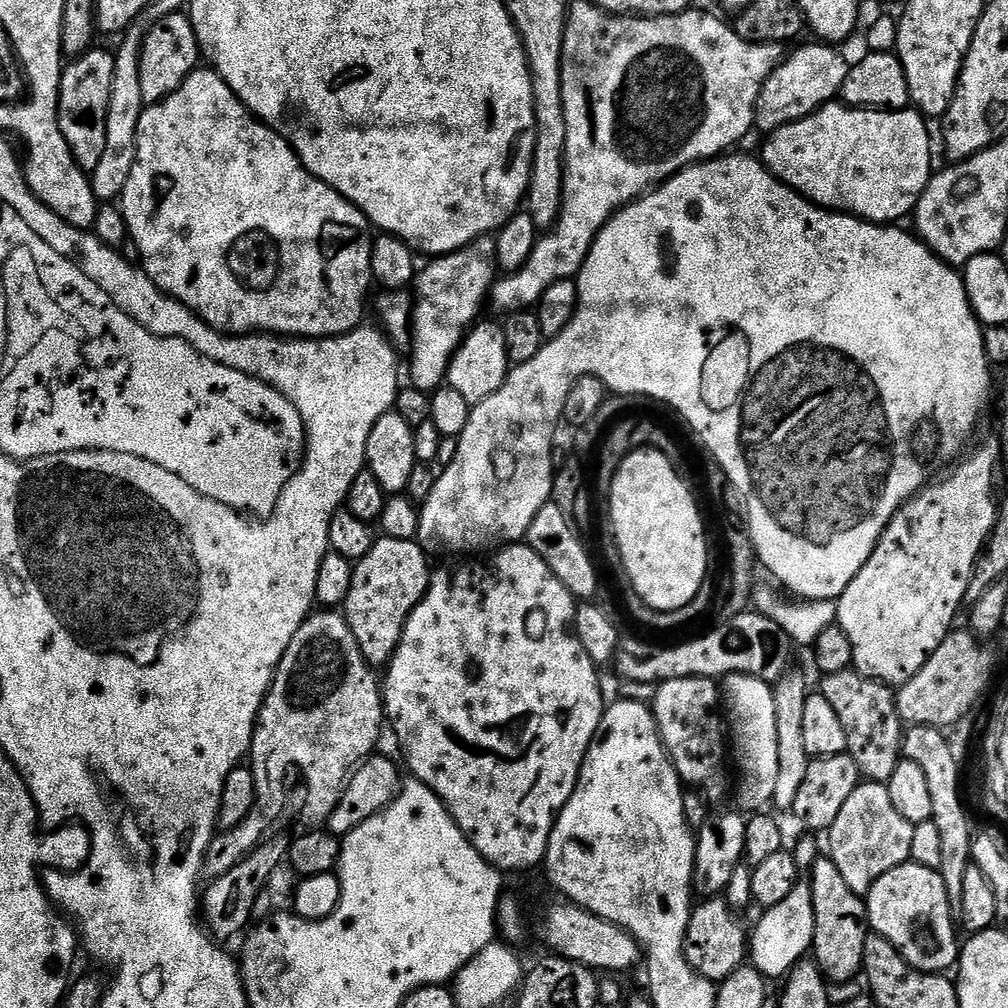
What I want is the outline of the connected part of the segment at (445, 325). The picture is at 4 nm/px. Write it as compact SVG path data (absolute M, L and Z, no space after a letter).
M479 236L465 248L448 252L427 261L428 265L419 269L414 281L414 307L410 317L410 353L412 352L411 387L429 394L445 383L452 356L464 342L470 329L481 319L480 307L486 304L492 291L492 285L498 279L496 267L496 241L492 236Z

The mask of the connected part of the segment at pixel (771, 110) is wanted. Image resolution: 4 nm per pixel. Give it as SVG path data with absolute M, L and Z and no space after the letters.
M815 42L808 44L805 48L800 48L797 52L789 51L784 59L776 65L776 68L768 77L760 91L760 97L756 103L755 127L759 128L761 133L771 134L777 128L784 124L792 124L796 120L809 116L811 112L817 112L825 104L835 101L840 96L840 88L846 82L846 74L850 67L849 61L844 61L844 56L835 47L829 46L824 42Z

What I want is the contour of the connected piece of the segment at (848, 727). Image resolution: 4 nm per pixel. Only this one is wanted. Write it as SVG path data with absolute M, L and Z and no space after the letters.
M855 670L830 674L821 679L819 695L834 706L846 734L847 756L854 758L861 777L868 782L886 782L902 759L905 725L896 709L896 692L889 685L870 680Z

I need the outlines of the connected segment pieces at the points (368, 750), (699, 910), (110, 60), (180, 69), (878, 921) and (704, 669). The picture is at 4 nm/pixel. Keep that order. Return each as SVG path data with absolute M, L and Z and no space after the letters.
M320 610L304 621L298 634L294 634L284 657L280 659L280 666L272 678L272 686L256 718L256 728L252 731L250 767L256 783L256 801L241 824L213 836L204 855L202 876L205 881L217 880L226 874L226 870L234 870L234 866L238 866L238 862L242 862L242 858L250 855L269 835L268 827L279 818L280 807L284 804L284 783L288 780L291 768L297 768L301 778L308 780L309 818L327 821L330 813L338 806L344 786L354 769L377 751L380 730L386 724L382 684L372 672L375 672L373 665L365 662L350 626L339 611Z
M704 898L693 907L692 917L686 926L684 939L684 963L702 978L719 982L730 978L746 962L750 952L750 940L746 928L740 925L737 913L723 898Z
M89 50L77 56L60 74L60 101L58 122L78 166L83 172L92 173L94 166L106 150L106 110L110 106L110 82L114 82L115 55Z
M183 11L163 16L151 26L153 28L149 27L144 33L144 49L140 52L140 78L145 105L159 104L177 92L185 78L197 71L202 60L194 26Z
M909 862L882 874L868 891L866 907L871 931L890 941L911 968L944 974L957 967L962 947L956 941L958 924L937 869Z
M747 610L734 619L717 623L717 628L709 630L697 640L676 644L673 648L659 648L656 644L643 644L640 640L623 641L616 653L614 667L625 681L646 682L662 685L674 678L723 678L726 676L752 676L775 686L789 671L794 645L788 635L775 622L770 622L762 613Z

